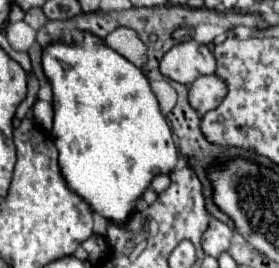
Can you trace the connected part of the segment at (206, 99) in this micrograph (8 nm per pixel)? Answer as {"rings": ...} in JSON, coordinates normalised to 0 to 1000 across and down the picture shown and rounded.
{"rings":[[[778,276],[713,284],[677,321],[677,388],[728,433],[735,418],[778,403],[814,351],[814,313]]]}

